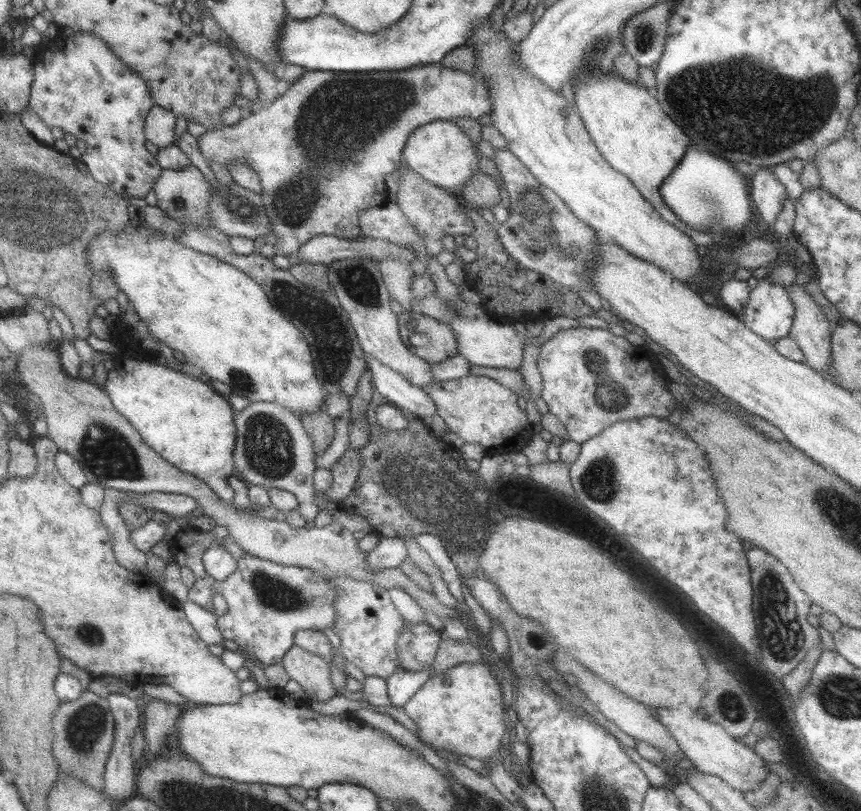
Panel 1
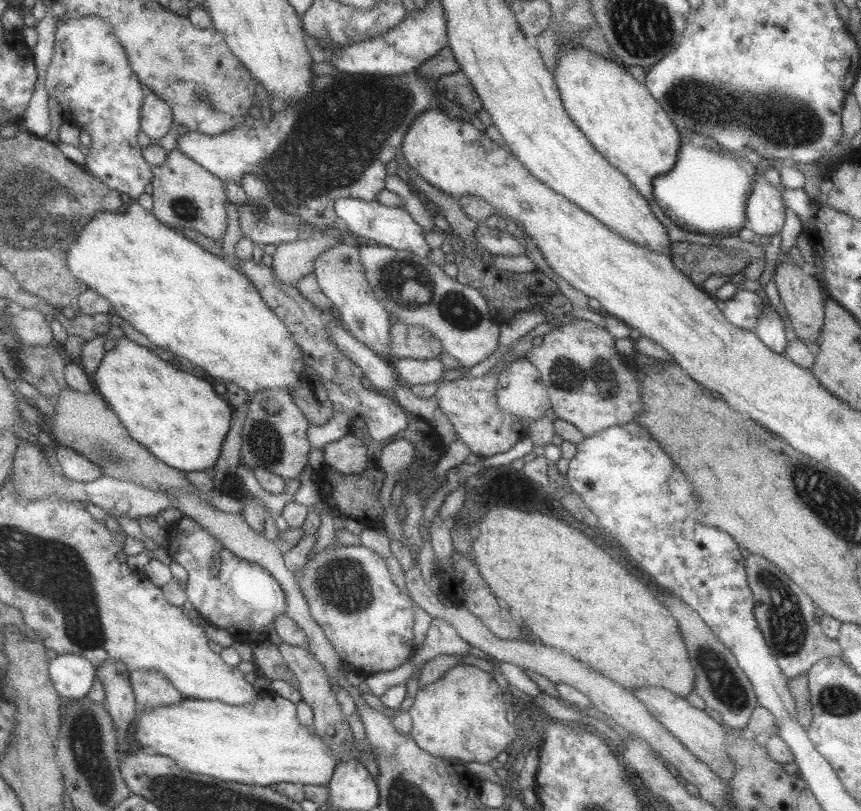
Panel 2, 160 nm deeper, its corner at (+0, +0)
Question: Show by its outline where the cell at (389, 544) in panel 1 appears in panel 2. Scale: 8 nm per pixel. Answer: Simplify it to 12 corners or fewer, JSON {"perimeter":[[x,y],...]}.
{"perimeter":[[361,545],[307,556],[294,580],[337,657],[408,662],[413,608]]}

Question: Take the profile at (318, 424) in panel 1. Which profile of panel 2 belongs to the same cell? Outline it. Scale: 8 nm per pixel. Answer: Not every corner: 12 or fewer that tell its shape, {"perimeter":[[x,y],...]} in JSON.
{"perimeter":[[302,366],[299,384],[289,392],[310,424],[334,413],[323,384]]}

